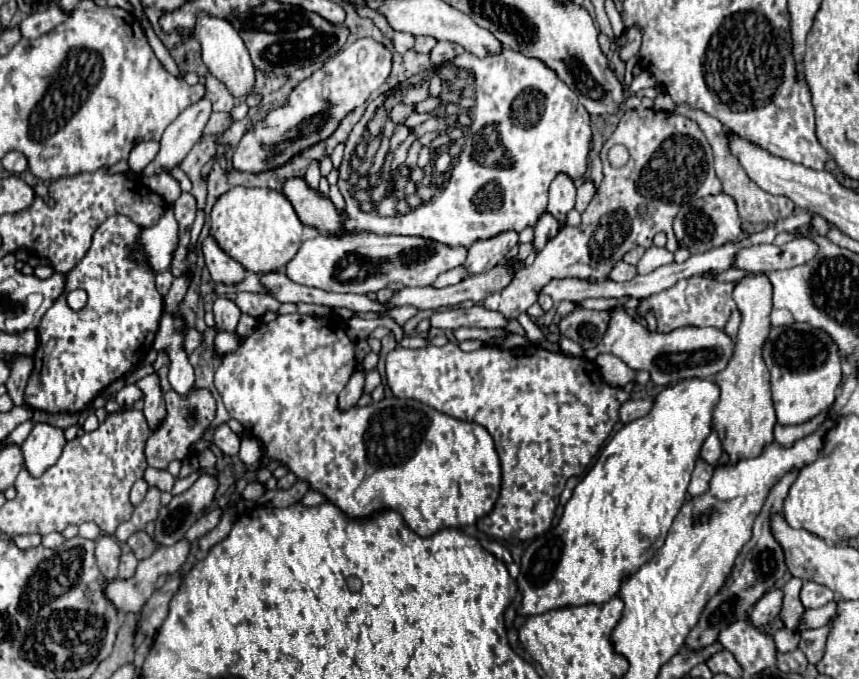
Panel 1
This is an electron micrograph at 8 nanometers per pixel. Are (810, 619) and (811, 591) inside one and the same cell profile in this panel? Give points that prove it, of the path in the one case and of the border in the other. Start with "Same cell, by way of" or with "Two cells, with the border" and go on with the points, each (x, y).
Two cells, with the border (807, 609), (821, 608), (822, 606), (828, 604), (828, 602), (831, 602), (833, 599), (836, 598)

